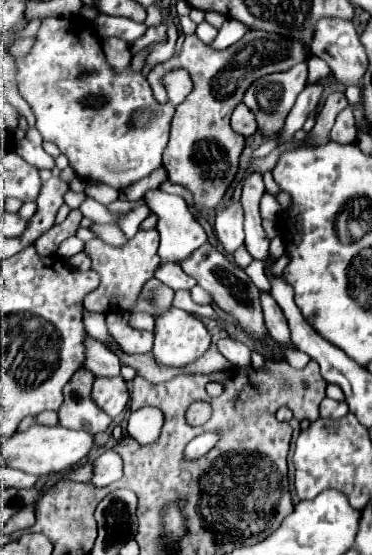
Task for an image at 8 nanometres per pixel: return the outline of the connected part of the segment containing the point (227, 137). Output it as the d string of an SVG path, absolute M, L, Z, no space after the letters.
M251 29L241 41L223 51L207 47L195 35L187 35L177 57L171 57L169 61L159 63L149 71L147 81L153 89L155 99L163 99L165 87L161 83L161 77L169 73L173 67L185 67L193 77L193 91L175 111L171 123L171 139L163 151L163 167L167 169L169 181L191 189L197 209L213 209L223 199L225 191L237 175L239 157L245 147L245 137L237 135L231 129L229 117L235 105L241 103L243 91L255 79L267 73L287 71L295 63L305 59L307 45L303 41Z

